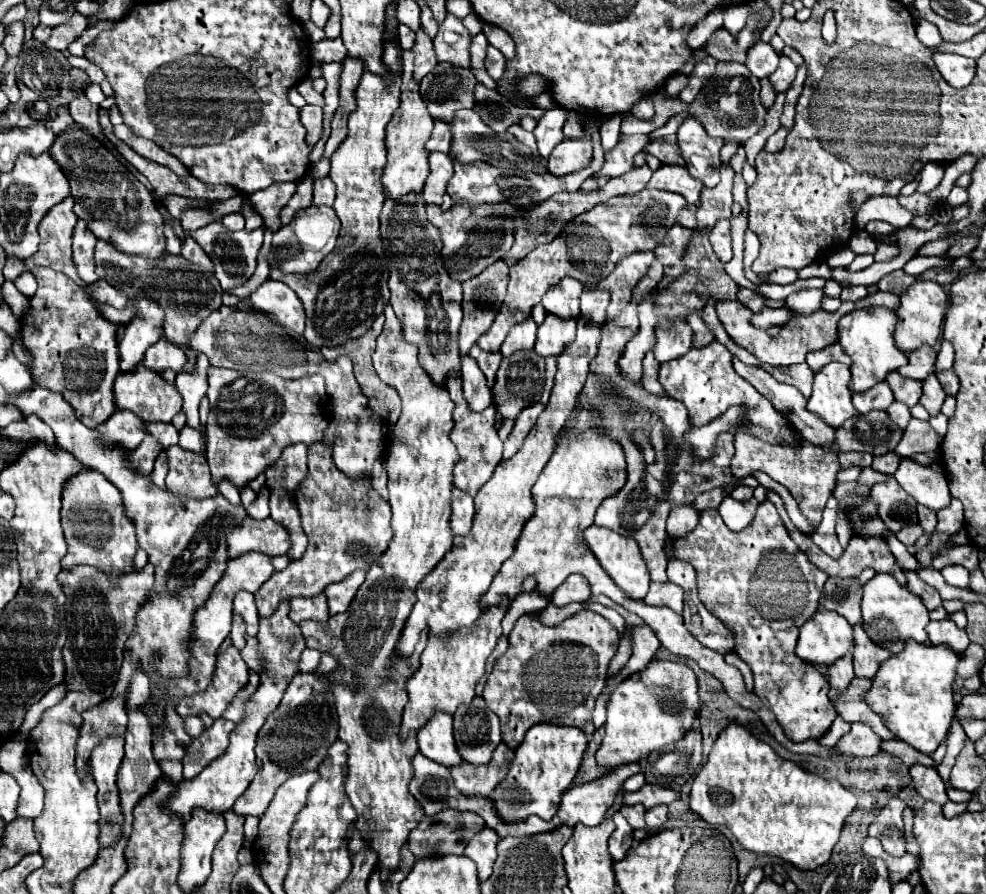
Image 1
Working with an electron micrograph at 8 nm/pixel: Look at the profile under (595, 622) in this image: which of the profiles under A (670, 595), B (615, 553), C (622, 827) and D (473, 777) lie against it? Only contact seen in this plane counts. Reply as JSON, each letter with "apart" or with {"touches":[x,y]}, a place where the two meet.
{"A":"apart","B":"apart","C":"apart","D":{"touches":[508,745]}}

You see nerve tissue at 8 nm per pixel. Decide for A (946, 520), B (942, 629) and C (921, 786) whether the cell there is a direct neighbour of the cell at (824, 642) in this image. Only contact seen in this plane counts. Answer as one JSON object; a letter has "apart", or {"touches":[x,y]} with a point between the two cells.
{"A":"apart","B":"apart","C":"apart"}

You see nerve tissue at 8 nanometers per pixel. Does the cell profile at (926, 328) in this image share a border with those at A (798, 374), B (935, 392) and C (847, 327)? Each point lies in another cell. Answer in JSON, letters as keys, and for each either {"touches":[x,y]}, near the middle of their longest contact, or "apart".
{"A":"apart","B":"apart","C":{"touches":[894,332]}}

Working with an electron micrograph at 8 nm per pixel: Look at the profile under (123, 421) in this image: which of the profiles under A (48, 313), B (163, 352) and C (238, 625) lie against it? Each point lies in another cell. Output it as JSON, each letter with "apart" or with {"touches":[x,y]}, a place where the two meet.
{"A":{"touches":[106,419]},"B":"apart","C":"apart"}

